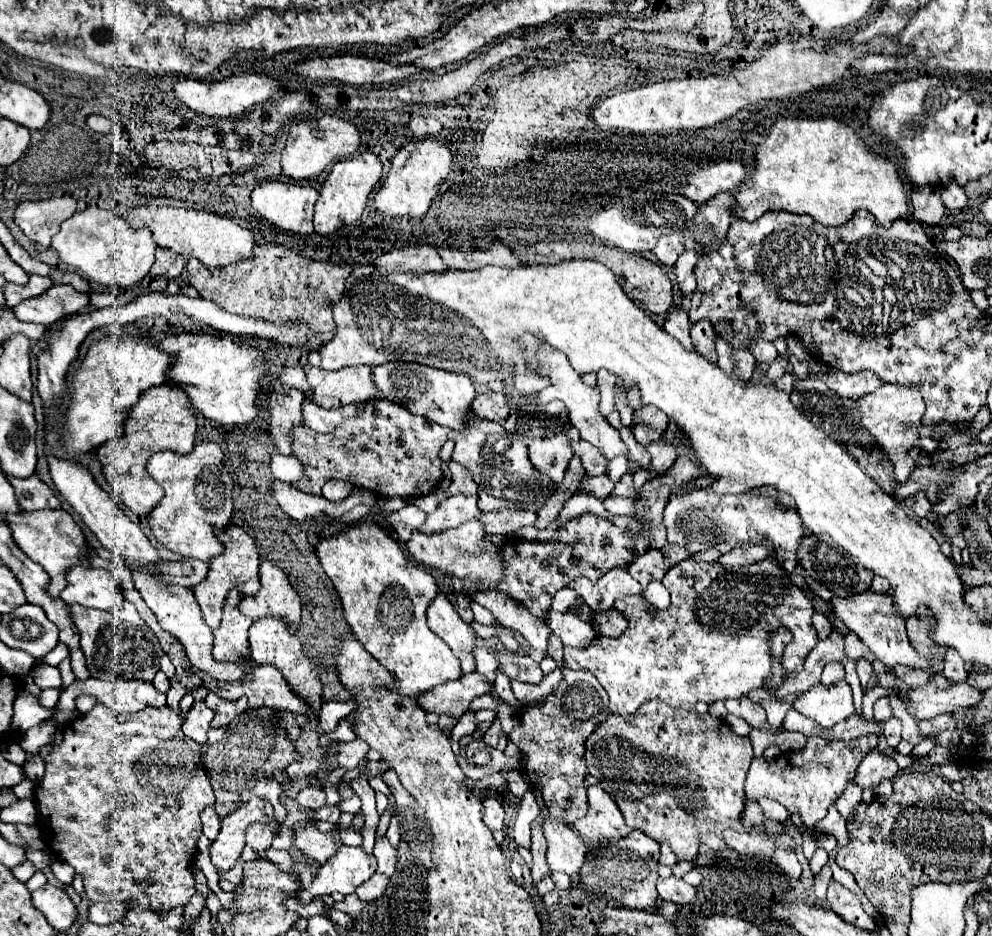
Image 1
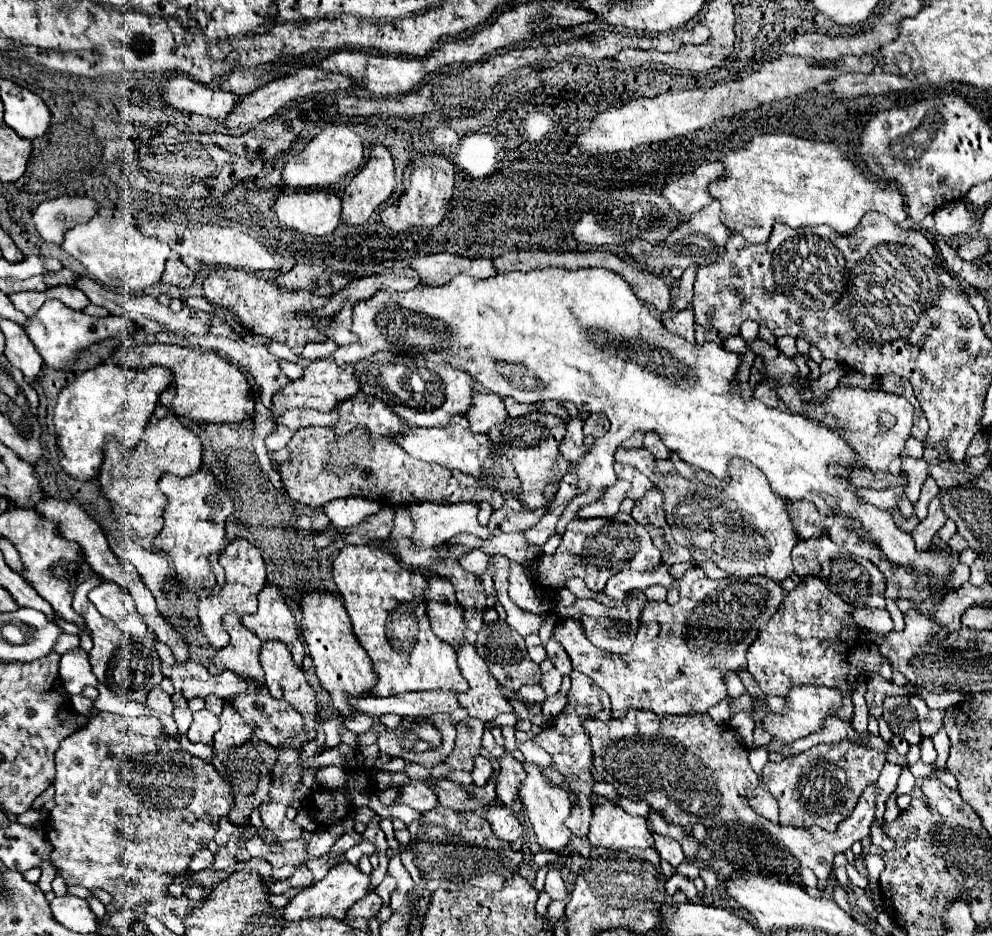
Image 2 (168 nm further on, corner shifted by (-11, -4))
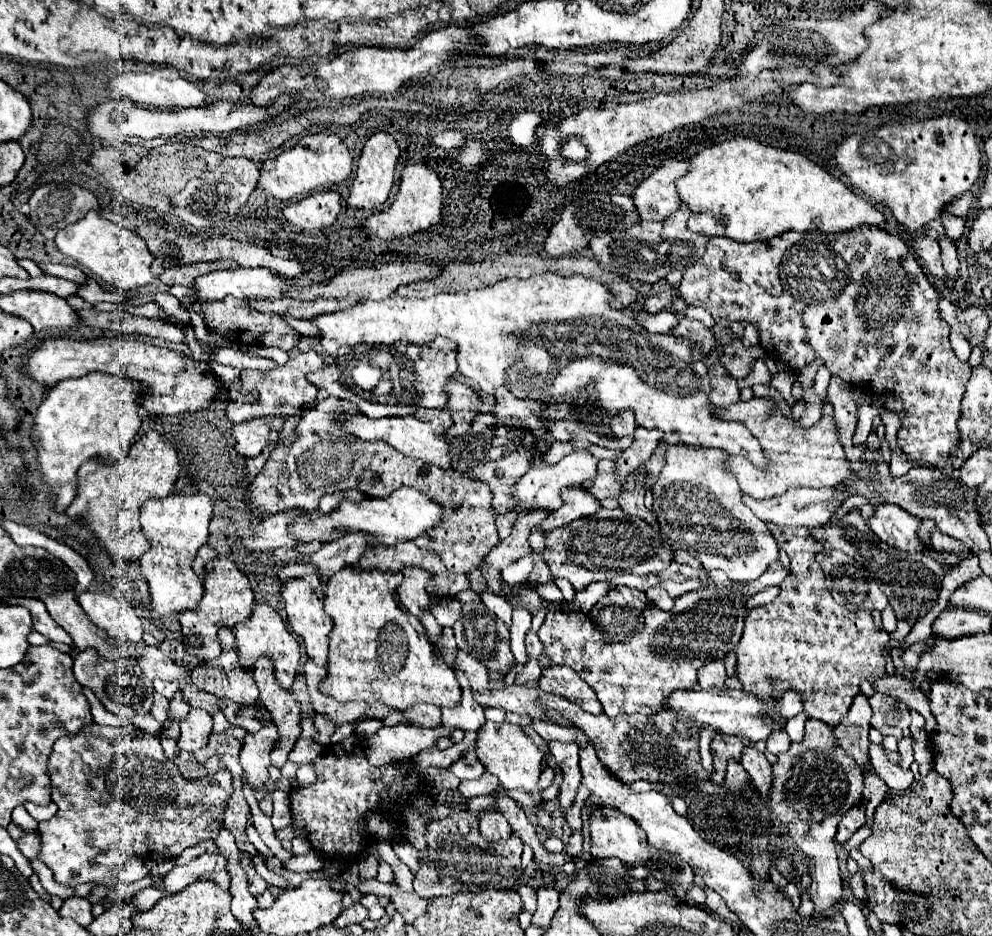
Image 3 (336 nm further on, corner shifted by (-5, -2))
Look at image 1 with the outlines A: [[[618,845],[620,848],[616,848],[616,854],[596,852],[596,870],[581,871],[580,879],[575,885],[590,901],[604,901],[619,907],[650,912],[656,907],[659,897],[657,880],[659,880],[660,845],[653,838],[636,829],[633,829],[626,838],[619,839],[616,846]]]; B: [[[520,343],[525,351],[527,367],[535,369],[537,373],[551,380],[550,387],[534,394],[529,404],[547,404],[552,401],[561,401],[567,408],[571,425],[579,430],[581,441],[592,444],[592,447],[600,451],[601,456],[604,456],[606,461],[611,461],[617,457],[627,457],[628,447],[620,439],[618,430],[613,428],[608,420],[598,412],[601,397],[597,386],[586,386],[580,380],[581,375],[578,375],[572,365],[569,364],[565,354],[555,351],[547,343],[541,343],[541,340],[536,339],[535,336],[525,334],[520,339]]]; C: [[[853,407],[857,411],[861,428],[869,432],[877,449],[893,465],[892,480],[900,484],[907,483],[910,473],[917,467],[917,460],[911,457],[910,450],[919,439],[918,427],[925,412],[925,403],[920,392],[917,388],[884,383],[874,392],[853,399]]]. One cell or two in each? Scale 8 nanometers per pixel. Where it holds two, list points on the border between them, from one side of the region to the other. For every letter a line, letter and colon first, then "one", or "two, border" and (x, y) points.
A: one
B: one
C: one

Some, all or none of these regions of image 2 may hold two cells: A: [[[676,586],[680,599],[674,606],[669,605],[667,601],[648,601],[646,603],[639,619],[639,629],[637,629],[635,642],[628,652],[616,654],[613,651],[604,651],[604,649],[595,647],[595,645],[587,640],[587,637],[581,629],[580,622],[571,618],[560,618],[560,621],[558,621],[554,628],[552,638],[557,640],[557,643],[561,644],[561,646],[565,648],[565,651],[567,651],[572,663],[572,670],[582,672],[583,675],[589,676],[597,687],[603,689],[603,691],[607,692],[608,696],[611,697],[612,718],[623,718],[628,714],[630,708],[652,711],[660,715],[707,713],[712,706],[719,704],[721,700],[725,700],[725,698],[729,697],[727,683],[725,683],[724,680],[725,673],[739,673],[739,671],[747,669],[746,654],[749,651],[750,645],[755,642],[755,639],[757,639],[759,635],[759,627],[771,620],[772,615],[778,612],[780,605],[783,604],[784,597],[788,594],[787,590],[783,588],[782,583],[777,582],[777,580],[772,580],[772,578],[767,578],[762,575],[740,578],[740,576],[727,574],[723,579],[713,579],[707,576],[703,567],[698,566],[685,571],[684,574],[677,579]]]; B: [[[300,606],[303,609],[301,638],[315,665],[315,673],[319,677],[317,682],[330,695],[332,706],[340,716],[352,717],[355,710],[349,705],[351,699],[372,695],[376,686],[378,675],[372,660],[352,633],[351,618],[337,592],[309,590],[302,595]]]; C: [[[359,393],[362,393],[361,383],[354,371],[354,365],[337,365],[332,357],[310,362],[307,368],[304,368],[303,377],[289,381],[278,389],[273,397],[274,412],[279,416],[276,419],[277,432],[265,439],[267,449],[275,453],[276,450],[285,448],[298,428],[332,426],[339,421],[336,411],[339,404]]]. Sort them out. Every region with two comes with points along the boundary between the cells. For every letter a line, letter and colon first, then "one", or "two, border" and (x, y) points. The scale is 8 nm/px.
A: one
B: one
C: two, border (335, 411), (323, 412), (312, 407), (291, 407), (278, 414)

